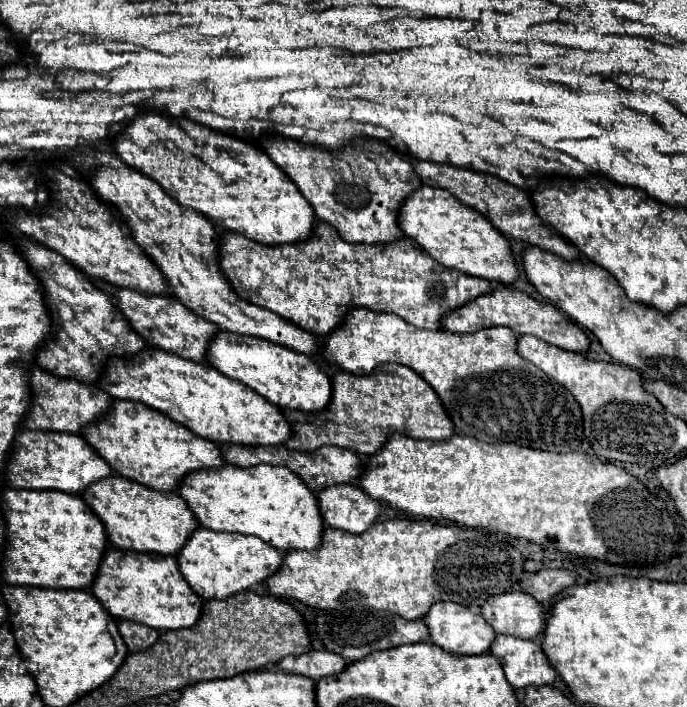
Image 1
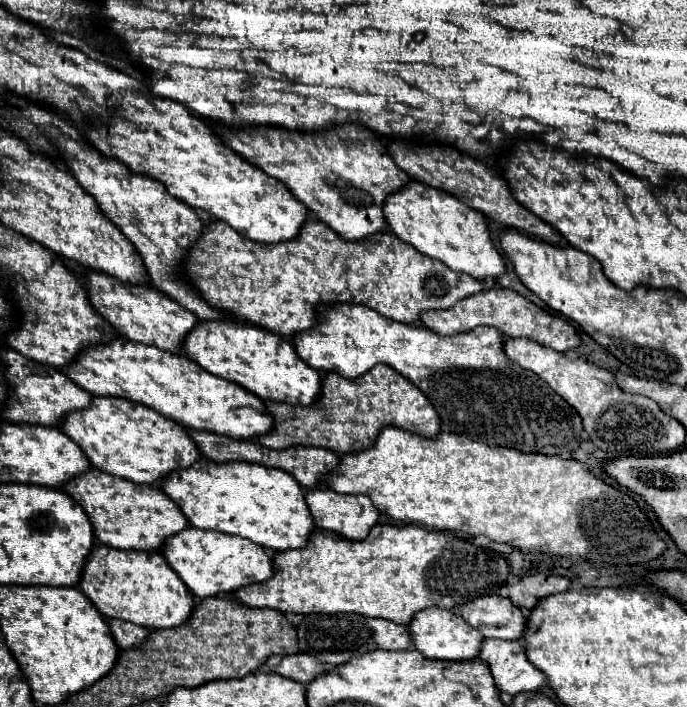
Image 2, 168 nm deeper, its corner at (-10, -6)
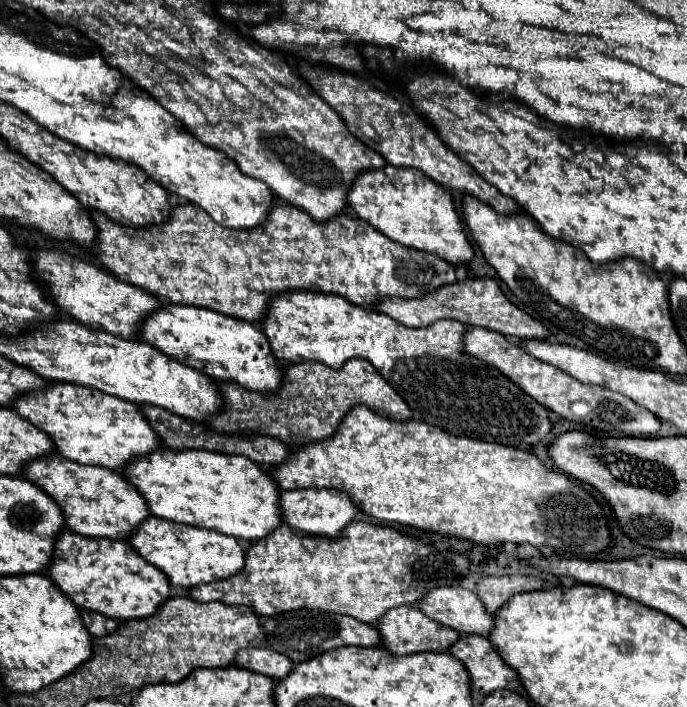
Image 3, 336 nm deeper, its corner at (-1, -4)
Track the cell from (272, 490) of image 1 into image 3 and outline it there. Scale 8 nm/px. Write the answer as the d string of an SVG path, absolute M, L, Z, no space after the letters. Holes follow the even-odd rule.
M159 448L153 456L141 456L137 464L129 464L123 474L145 496L151 514L171 522L217 530L249 542L267 538L283 524L279 484L245 456Z

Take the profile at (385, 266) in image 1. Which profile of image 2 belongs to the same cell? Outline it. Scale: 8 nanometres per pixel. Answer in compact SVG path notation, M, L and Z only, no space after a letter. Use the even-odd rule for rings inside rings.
M308 218L294 240L278 244L254 242L238 234L226 222L212 220L208 226L204 226L202 238L190 246L182 274L194 282L194 290L198 290L198 294L202 294L202 298L206 298L206 302L210 302L214 308L230 314L236 320L246 320L280 336L294 336L296 332L314 326L316 304L364 304L390 320L412 324L418 320L422 310L444 310L454 306L458 300L484 290L484 286L472 276L454 272L446 264L420 254L414 250L414 246L402 242L392 232L378 232L370 238L362 238L362 242L346 242L318 218Z

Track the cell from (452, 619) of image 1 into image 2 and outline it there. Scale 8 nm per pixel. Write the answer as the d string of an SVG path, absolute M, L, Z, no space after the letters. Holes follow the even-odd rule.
M426 608L414 614L412 622L408 624L408 632L412 638L414 648L424 654L426 658L436 660L472 660L478 656L478 646L482 646L482 634L466 624L454 610L442 608Z

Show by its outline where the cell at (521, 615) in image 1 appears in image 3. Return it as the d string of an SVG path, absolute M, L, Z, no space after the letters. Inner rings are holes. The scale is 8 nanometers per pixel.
M433 588L419 602L421 612L461 632L487 636L495 628L495 614L489 614L477 592L465 588Z

